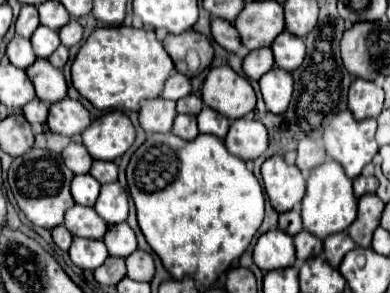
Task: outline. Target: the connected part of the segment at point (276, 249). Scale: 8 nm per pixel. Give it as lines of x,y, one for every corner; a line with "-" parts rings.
270,230
262,234
254,246
254,264
268,272
278,268
288,268
296,262
296,250
292,236
282,230

